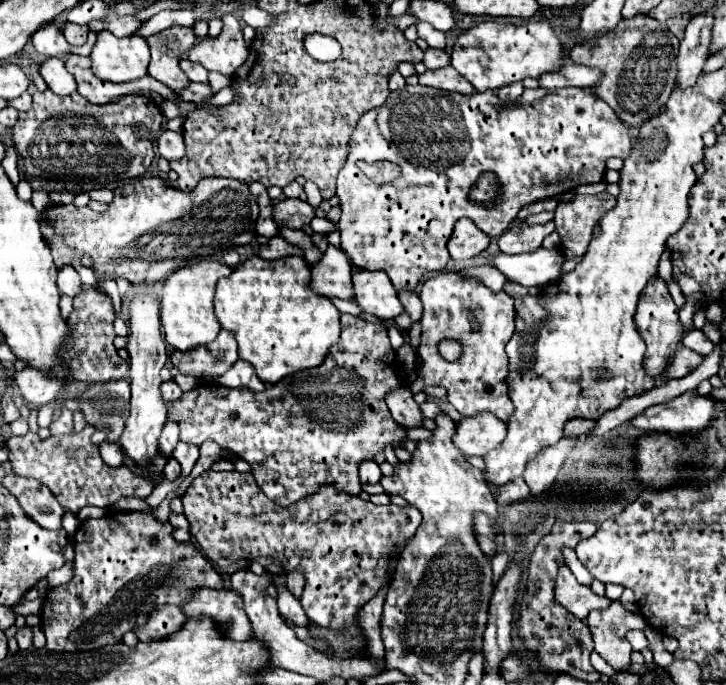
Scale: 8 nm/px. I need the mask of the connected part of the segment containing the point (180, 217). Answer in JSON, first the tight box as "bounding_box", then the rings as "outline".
{"bounding_box":[40,177,256,287],"outline":[[[162,177],[130,179],[114,191],[114,201],[106,211],[54,205],[42,213],[40,229],[58,269],[70,265],[72,257],[88,253],[96,271],[152,287],[184,265],[214,259],[218,253],[250,245],[256,239],[256,199],[250,193],[238,193],[232,185],[236,185],[232,179],[208,177],[186,193],[168,185]]]}

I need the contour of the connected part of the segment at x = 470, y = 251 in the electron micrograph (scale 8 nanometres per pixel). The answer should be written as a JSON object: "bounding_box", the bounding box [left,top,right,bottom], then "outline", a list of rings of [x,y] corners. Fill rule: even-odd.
{"bounding_box":[448,219,490,261],"outline":[[[460,219],[454,225],[454,233],[448,241],[448,251],[454,261],[472,259],[490,245],[490,237],[482,233],[470,219]]]}

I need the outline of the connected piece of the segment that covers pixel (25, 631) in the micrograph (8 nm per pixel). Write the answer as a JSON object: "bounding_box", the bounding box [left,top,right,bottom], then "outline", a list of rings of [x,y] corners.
{"bounding_box":[16,625,32,649],"outline":[[[30,625],[20,627],[16,633],[16,641],[18,641],[20,649],[30,649],[32,647],[32,627]]]}

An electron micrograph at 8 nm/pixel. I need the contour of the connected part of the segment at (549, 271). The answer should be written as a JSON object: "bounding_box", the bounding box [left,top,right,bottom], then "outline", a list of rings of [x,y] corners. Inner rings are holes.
{"bounding_box":[490,247,566,287],"outline":[[[540,247],[534,253],[522,255],[500,253],[490,261],[490,265],[498,267],[508,277],[508,281],[516,281],[526,287],[544,287],[546,283],[560,281],[564,259],[566,255],[560,249]]]}

